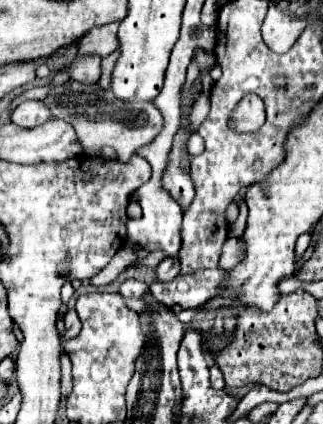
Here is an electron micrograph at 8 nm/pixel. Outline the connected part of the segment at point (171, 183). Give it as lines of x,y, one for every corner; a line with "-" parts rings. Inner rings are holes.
183,117
183,125
181,125
181,131
175,135
175,143
173,143
173,151
171,151
171,163
163,175
163,185
169,189
169,193
179,205
183,211
186,211
195,197
195,189
193,189
193,183
191,183
191,177
187,171
183,171
179,167
181,163
181,157
183,157
183,151
185,149
185,143
189,139
191,133
185,133
185,125
189,123
187,117

